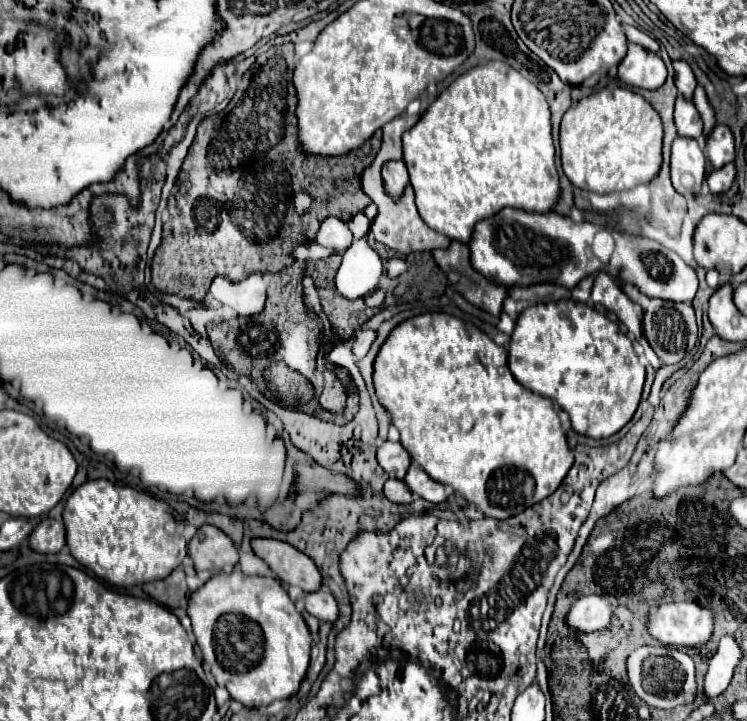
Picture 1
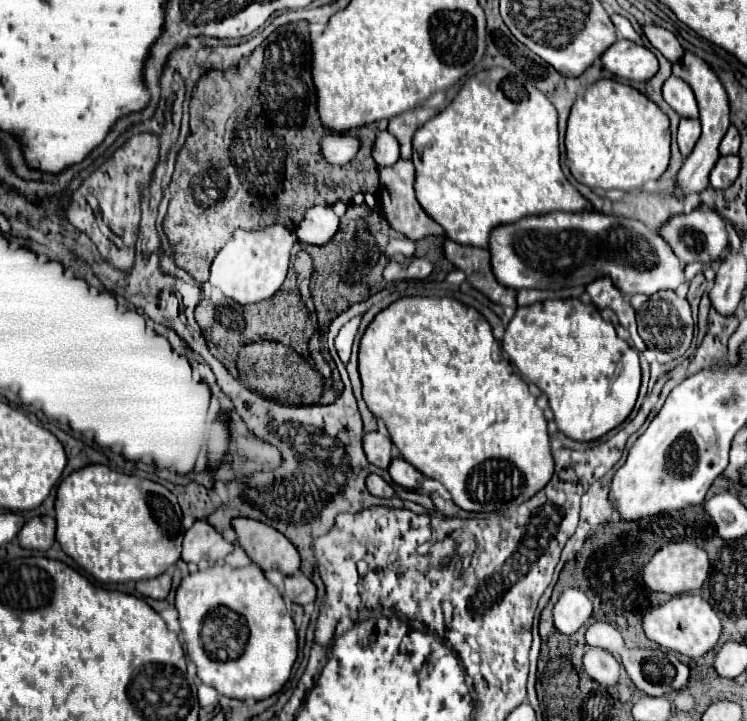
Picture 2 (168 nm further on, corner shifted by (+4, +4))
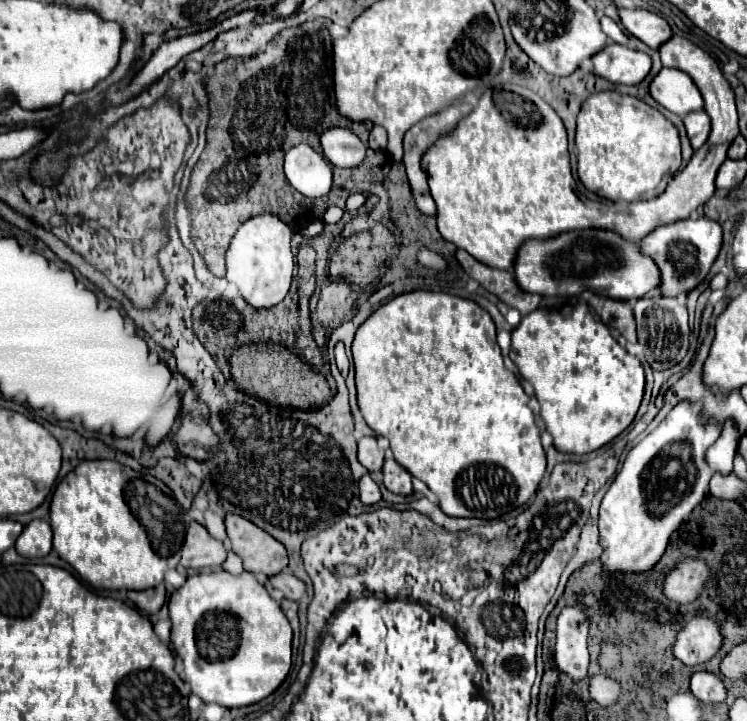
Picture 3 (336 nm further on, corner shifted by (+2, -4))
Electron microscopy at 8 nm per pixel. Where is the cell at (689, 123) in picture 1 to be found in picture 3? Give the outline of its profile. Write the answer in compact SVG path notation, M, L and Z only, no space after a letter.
M664 67L652 81L650 85L652 97L666 107L668 111L686 117L688 113L702 111L702 95L694 87L694 81L678 71L678 69L668 69Z

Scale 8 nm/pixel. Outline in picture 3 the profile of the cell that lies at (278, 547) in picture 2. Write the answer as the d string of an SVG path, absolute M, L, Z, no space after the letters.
M226 515L226 531L232 551L242 557L246 571L274 577L288 567L286 547L248 519Z

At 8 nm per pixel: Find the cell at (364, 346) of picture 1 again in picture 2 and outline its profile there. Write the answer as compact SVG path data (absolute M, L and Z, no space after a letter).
M356 316L347 322L342 329L340 329L338 337L336 337L336 351L338 351L342 363L348 363L348 359L350 359L352 341L354 341L354 335L356 335L356 329L358 329L360 325L361 318L361 316Z

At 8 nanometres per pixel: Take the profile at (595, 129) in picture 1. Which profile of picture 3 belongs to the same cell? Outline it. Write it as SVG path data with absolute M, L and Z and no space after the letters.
M616 91L594 93L582 103L574 143L582 185L610 201L646 201L658 197L680 167L676 127L654 107Z

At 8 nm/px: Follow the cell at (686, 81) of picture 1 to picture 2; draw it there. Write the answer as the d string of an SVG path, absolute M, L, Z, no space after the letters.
M642 25L642 31L644 35L648 37L648 41L670 61L670 63L676 63L682 59L682 45L678 43L676 35L660 25Z

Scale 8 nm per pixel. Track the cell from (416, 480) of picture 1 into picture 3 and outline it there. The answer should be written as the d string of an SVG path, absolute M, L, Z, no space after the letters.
M390 449L386 451L386 461L384 461L384 485L386 489L398 495L410 495L414 491L412 475L394 461Z

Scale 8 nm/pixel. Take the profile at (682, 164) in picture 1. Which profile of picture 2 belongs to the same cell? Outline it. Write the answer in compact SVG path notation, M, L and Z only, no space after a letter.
M680 119L680 127L678 127L678 147L682 151L682 155L690 155L696 141L700 137L700 119Z

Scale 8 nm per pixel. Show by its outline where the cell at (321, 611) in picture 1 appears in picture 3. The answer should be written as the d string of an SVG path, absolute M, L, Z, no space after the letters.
M282 571L280 575L274 575L272 579L270 579L270 583L276 587L276 589L280 589L284 595L286 595L286 599L290 599L290 601L302 601L304 597L306 597L306 583L304 581L300 581L296 575L292 575L292 573L288 573L288 571Z

